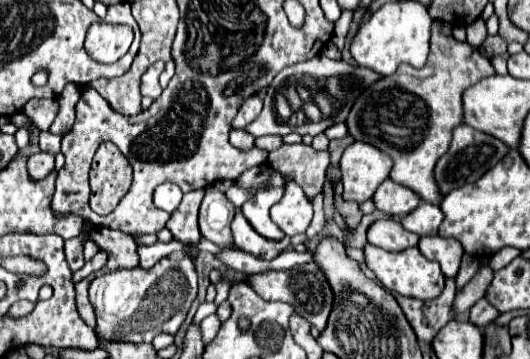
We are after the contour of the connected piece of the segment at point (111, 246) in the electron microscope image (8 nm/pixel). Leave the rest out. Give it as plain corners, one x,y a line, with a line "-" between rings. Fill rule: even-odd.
95,227
91,231
91,241
109,255
107,263
97,273
113,273
121,269
133,269
139,265
137,243
129,235
107,227

